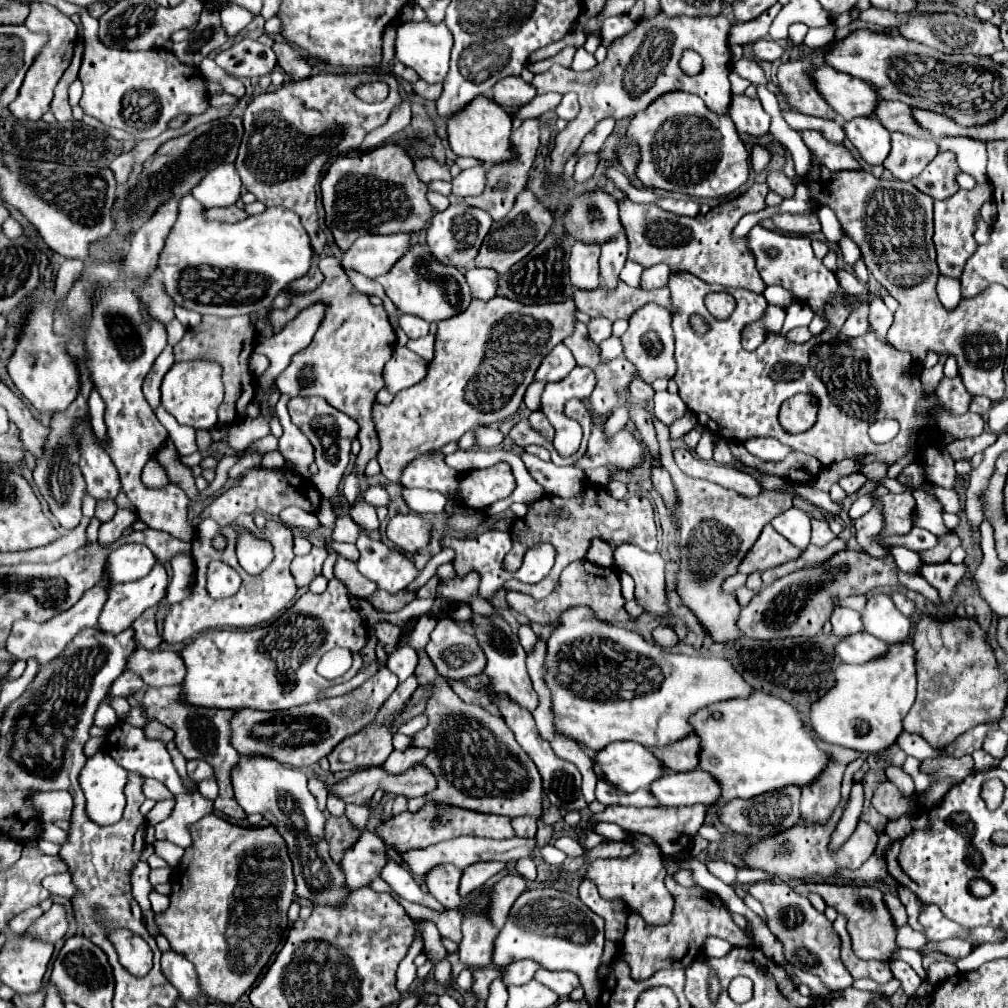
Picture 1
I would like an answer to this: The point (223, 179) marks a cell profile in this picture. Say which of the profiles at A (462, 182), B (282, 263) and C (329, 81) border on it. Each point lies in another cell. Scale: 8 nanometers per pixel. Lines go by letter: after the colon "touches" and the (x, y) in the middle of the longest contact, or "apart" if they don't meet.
A: apart
B: touches (198, 201)
C: touches (238, 175)

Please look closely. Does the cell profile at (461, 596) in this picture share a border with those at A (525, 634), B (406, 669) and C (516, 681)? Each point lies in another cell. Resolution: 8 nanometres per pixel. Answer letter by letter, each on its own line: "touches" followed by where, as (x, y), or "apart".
A: apart
B: apart
C: touches (484, 613)

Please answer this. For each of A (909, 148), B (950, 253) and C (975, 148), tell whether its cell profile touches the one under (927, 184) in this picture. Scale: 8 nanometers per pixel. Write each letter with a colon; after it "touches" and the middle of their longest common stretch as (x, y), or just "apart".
A: touches (924, 167)
B: touches (949, 196)
C: touches (954, 158)

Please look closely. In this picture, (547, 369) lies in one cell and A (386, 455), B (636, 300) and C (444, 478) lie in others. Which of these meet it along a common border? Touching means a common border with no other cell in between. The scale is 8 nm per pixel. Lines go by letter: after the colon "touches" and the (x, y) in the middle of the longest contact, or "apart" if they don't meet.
A: touches (544, 357)
B: apart
C: apart

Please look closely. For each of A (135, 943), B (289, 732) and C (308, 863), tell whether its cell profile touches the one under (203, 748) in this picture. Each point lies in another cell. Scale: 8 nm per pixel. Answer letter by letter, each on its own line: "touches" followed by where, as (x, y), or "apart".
A: apart
B: touches (231, 735)
C: touches (233, 788)

